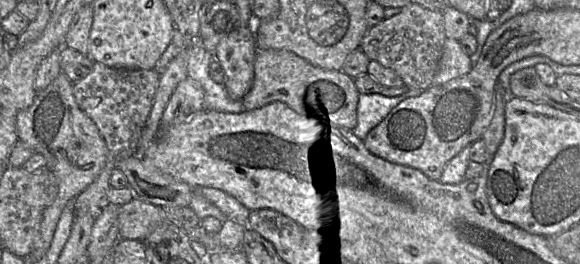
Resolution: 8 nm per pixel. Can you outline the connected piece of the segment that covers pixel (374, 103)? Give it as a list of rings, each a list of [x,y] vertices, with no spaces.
[[[408,91],[397,97],[378,94],[361,95],[357,105],[357,125],[353,135],[363,142],[367,135],[402,101],[409,99]]]

